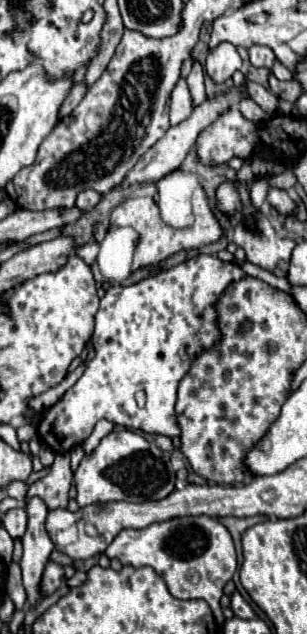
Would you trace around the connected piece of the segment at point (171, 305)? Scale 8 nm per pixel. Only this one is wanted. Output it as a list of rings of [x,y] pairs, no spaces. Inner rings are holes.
[[[198,255],[172,269],[146,277],[134,285],[110,287],[106,295],[100,299],[100,309],[94,317],[96,329],[92,335],[92,345],[96,349],[96,355],[88,361],[84,375],[76,381],[76,385],[70,391],[66,391],[66,395],[40,417],[36,431],[42,437],[42,441],[48,443],[56,453],[68,453],[72,447],[82,443],[92,433],[94,425],[100,419],[108,419],[114,425],[140,429],[152,435],[178,437],[180,427],[174,411],[178,383],[188,375],[196,357],[200,357],[204,351],[214,349],[222,341],[224,335],[218,327],[216,311],[218,299],[232,283],[244,277],[246,273],[234,263],[224,263],[212,255]],[[138,391],[146,393],[144,407],[138,407],[134,401],[134,395]]]

